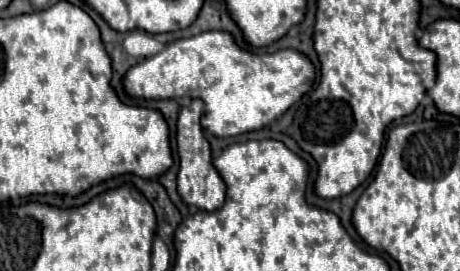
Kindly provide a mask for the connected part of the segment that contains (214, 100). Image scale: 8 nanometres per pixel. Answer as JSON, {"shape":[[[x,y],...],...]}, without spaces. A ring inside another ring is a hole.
{"shape":[[[206,31],[168,43],[164,51],[146,57],[124,77],[126,93],[138,99],[202,99],[206,113],[204,131],[216,137],[232,137],[262,129],[282,117],[316,81],[314,63],[296,49],[276,53],[252,53],[240,49],[226,31]]]}

